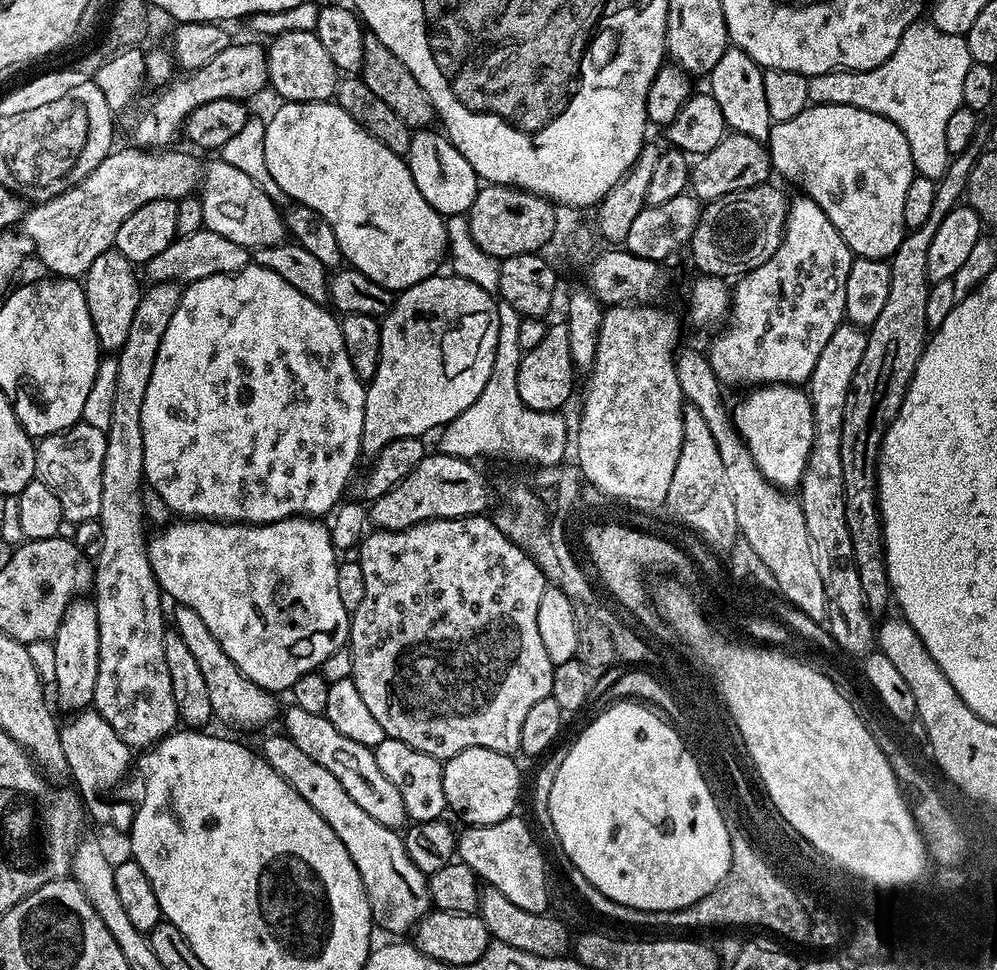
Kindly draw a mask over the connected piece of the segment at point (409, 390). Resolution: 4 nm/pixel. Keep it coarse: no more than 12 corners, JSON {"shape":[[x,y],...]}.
{"shape":[[455,274],[380,320],[360,451],[443,429],[482,394],[493,293]]}

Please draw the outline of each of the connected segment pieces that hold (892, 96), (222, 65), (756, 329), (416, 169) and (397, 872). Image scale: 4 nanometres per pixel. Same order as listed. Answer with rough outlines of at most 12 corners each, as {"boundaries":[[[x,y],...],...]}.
{"boundaries":[[[915,20],[865,72],[808,77],[812,104],[870,110],[948,169],[946,124],[972,65],[964,36]],[[229,43],[173,79],[133,130],[164,150],[198,106],[269,87],[265,45]],[[809,196],[735,281],[721,385],[807,385],[845,323],[850,246]],[[416,130],[406,159],[422,198],[463,216],[476,171],[443,131]],[[288,736],[262,755],[354,858],[373,925],[411,933],[433,903],[401,833],[374,822]]]}

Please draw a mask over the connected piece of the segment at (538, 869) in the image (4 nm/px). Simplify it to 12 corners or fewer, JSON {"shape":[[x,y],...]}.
{"shape":[[520,814],[465,827],[458,860],[514,906],[548,912],[548,872]]}

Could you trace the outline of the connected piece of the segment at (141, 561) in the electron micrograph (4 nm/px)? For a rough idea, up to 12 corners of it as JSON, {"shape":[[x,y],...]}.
{"shape":[[181,285],[116,356],[94,556],[92,704],[133,750],[178,717],[144,536],[142,402]]}

